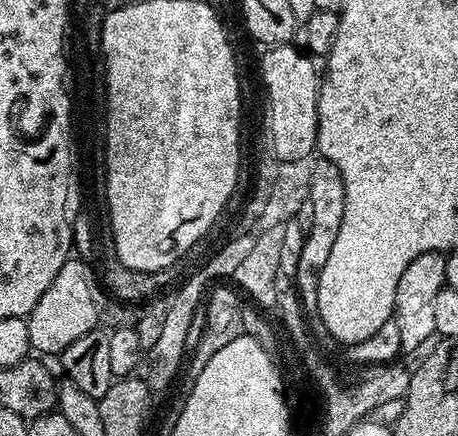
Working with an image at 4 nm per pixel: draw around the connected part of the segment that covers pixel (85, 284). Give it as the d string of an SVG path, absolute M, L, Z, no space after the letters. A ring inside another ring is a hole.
M71 258L64 262L64 266L60 266L60 274L56 274L52 286L48 286L44 294L40 294L40 302L36 302L36 306L30 311L26 325L31 349L35 353L43 352L38 353L43 357L57 357L68 346L72 346L76 338L84 338L84 334L99 327L94 280L90 277L90 268L84 261Z

